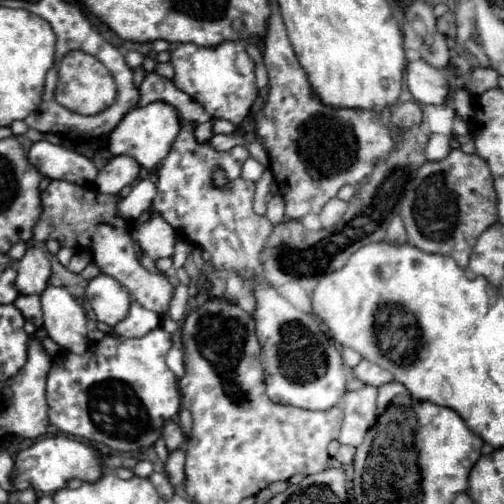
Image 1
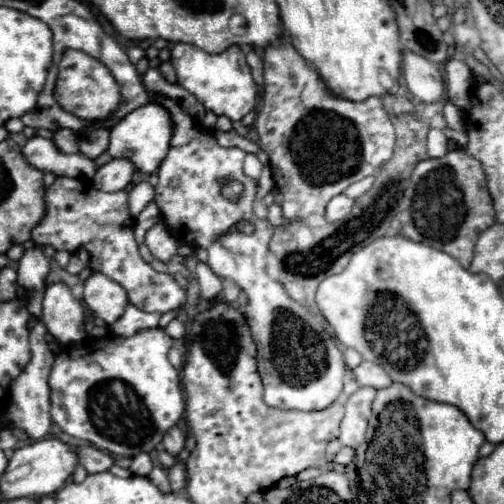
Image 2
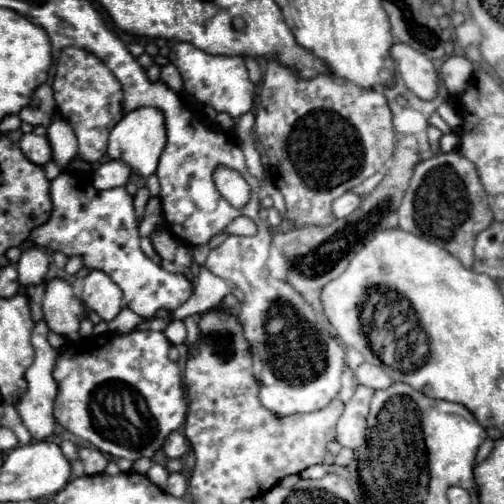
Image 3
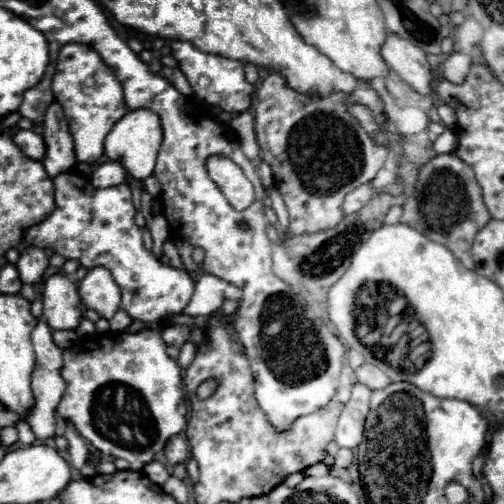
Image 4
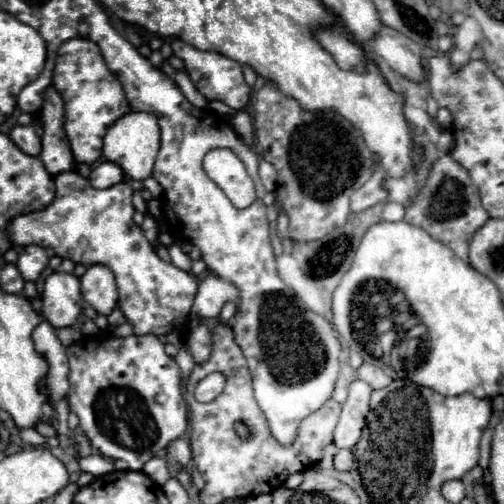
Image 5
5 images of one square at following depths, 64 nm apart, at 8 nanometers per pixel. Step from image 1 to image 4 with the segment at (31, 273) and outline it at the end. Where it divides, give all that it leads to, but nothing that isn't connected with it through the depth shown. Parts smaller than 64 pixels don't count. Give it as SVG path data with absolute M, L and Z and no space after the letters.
M28 246L22 254L20 260L16 262L20 280L24 284L38 284L48 268L48 256L44 254L44 250L36 248L36 246Z

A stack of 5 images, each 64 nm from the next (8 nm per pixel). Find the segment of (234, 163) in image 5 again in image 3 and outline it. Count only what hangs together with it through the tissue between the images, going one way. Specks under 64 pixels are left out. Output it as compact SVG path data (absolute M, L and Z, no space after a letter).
M216 168L214 184L218 192L236 208L242 208L250 198L250 186L238 172L232 172L230 168Z

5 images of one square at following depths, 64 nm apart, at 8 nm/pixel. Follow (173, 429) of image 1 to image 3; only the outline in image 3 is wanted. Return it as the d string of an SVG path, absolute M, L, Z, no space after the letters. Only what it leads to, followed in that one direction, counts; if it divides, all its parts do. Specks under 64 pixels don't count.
M174 430L166 436L162 450L168 458L182 458L188 452L188 442L180 430Z

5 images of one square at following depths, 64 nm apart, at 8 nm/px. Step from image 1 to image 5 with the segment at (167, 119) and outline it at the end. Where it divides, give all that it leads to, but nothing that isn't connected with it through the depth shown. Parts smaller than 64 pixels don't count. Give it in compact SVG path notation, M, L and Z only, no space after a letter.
M128 112L108 128L104 136L104 156L120 164L124 174L132 180L146 180L152 174L156 154L160 150L160 126L150 112Z

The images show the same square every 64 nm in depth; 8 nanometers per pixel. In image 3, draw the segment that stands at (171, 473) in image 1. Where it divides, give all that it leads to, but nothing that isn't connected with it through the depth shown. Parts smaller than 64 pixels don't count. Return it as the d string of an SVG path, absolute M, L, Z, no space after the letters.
M182 472L170 474L170 478L168 478L168 488L166 488L168 494L182 498L182 496L186 494L186 488L188 488L188 480L186 480L186 476L184 476Z

